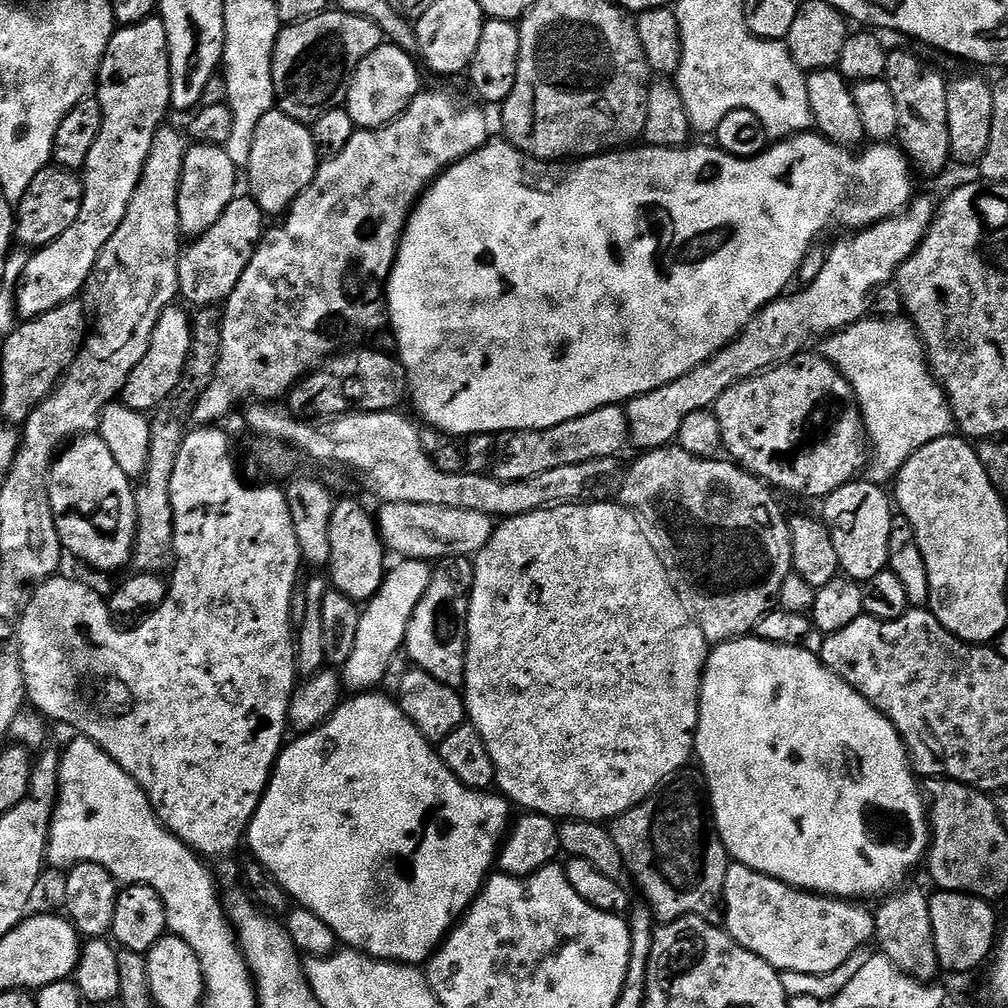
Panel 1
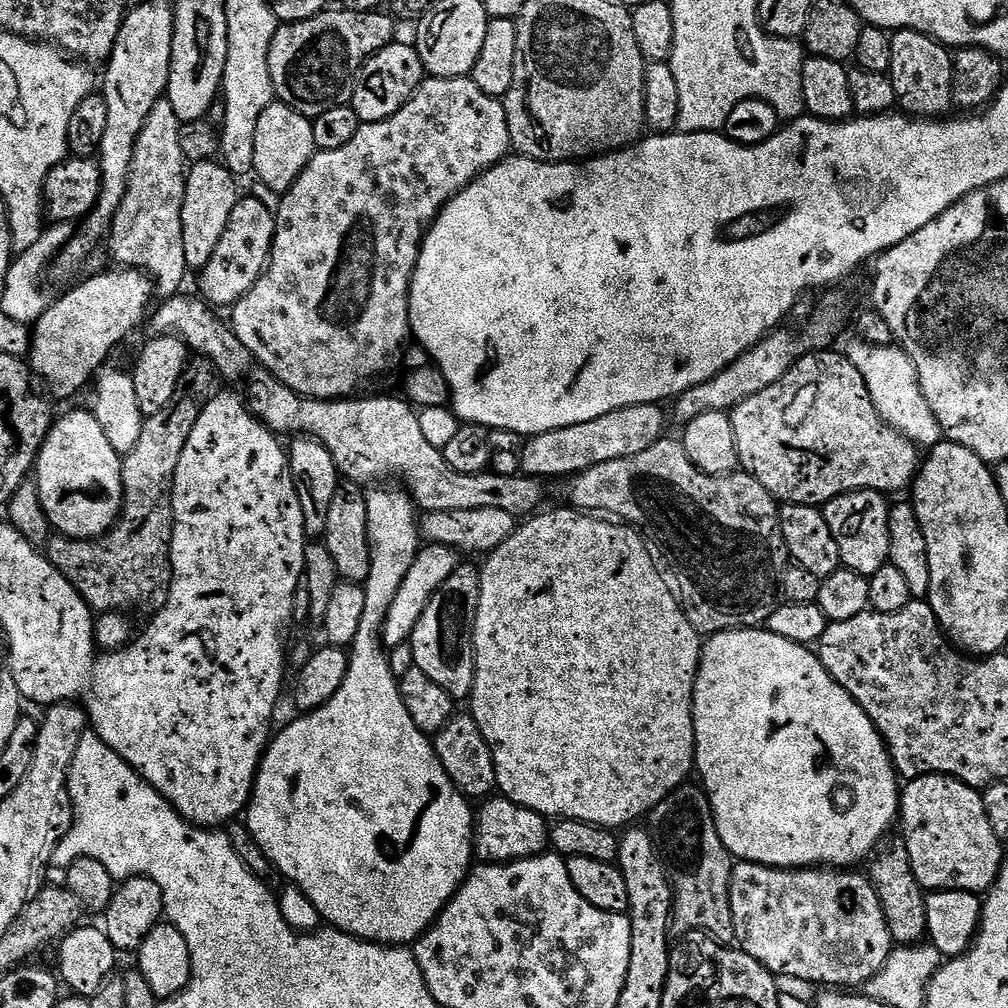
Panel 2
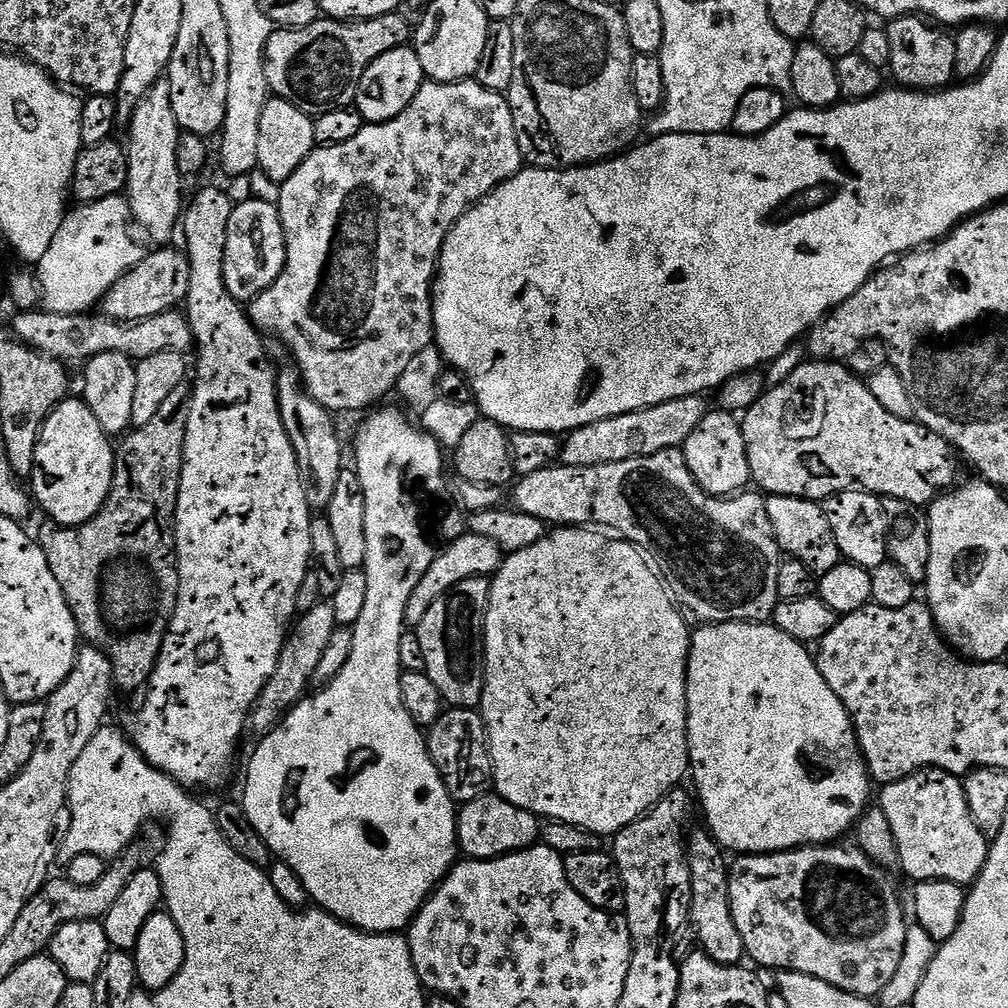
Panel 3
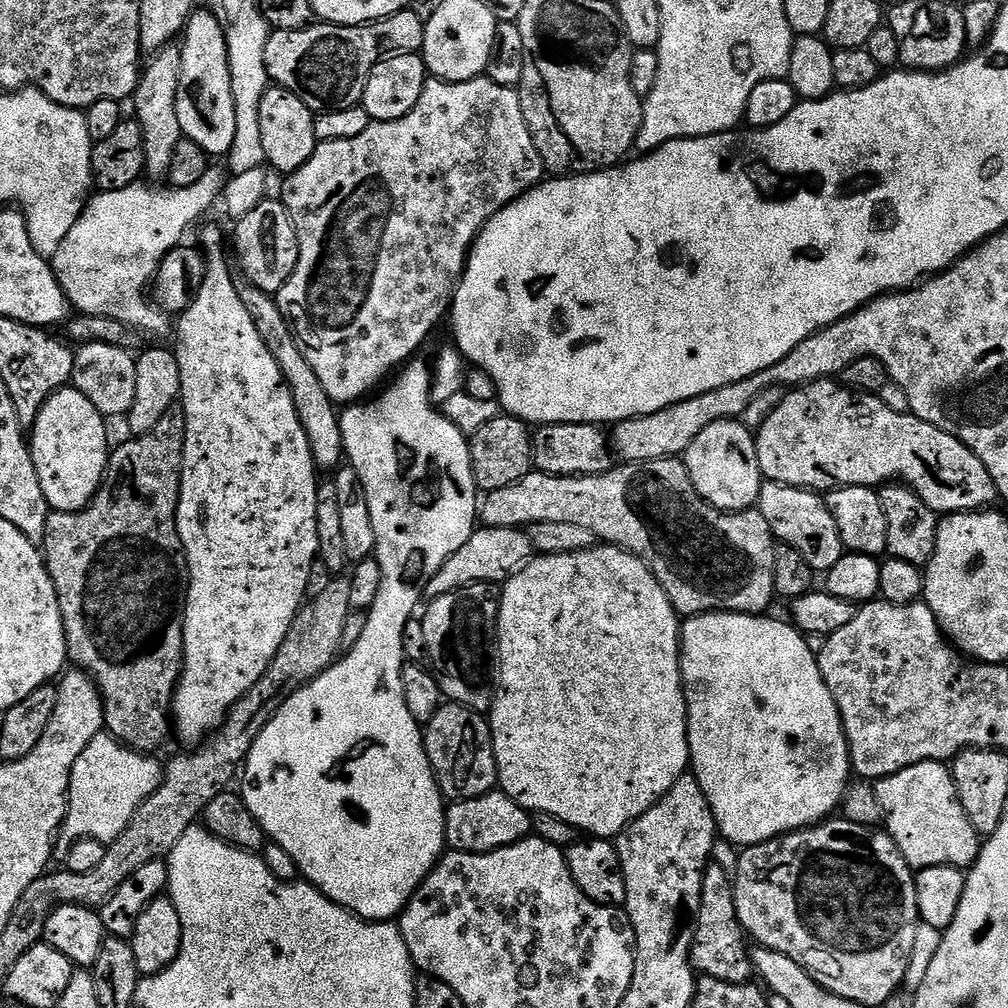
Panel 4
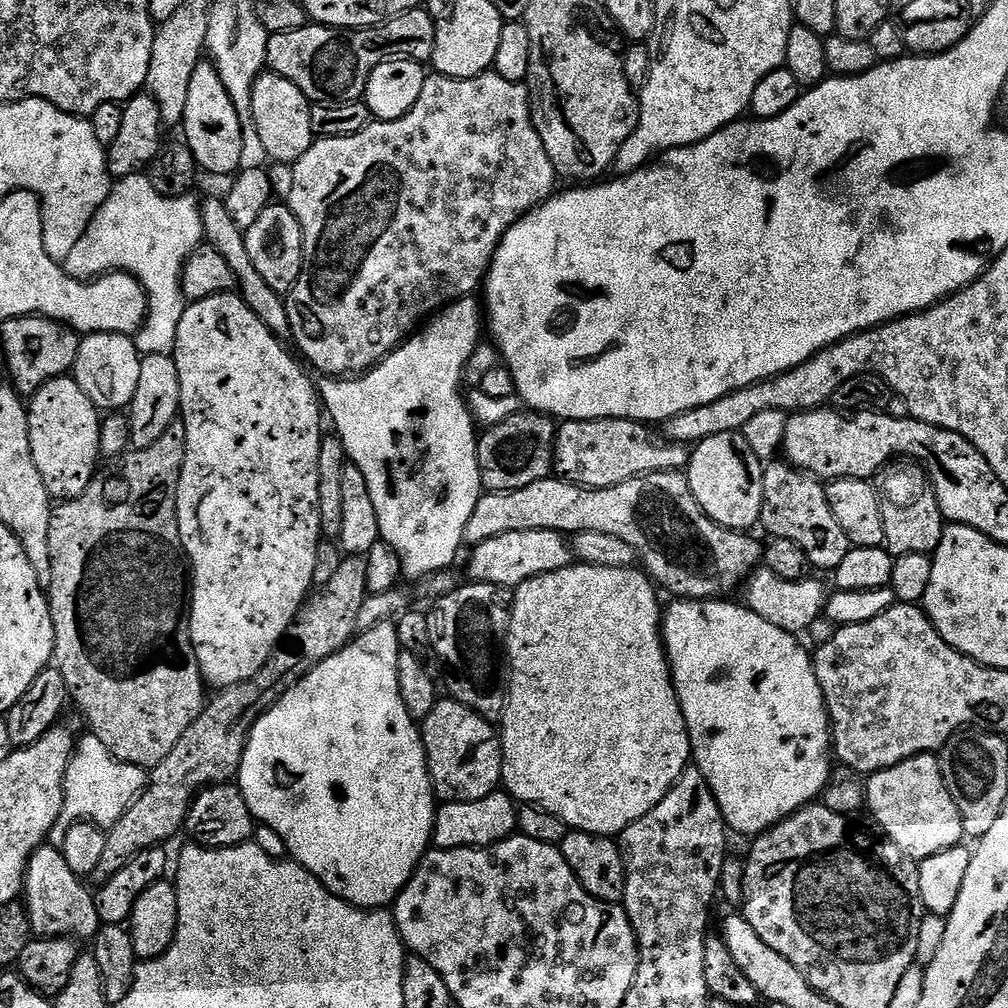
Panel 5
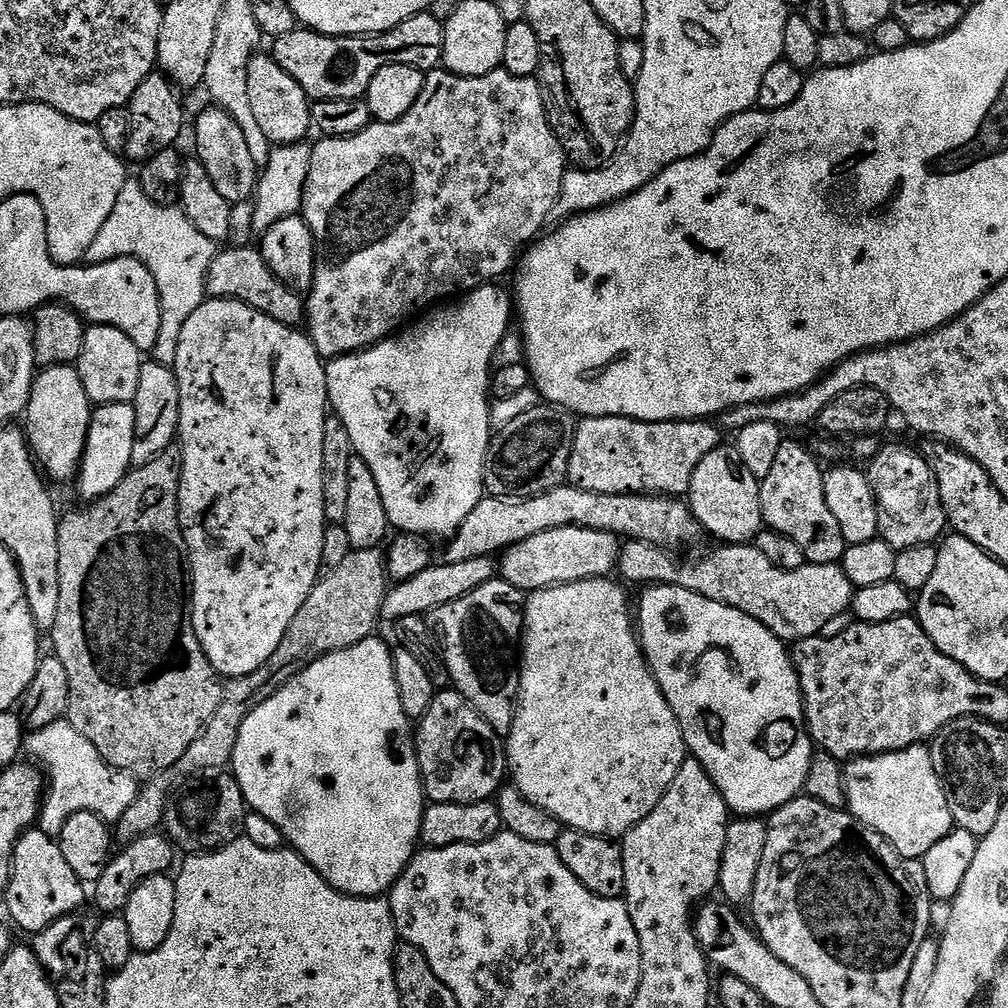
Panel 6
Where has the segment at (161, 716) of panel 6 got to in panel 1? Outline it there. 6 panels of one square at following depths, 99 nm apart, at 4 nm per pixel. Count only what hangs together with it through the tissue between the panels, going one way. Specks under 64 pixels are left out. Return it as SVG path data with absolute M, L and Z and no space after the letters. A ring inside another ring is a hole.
M219 307L199 309L191 317L192 322L192 341L190 342L190 354L188 361L184 367L184 379L178 382L176 389L167 396L155 412L150 416L150 458L148 465L144 471L144 475L139 477L138 483L135 485L136 493L136 541L132 547L132 557L130 559L131 567L137 573L155 572L163 573L173 563L174 553L174 510L170 502L170 474L174 474L174 462L178 462L178 450L182 446L186 435L186 427L184 428L184 416L191 413L193 404L199 398L201 392L207 388L209 382L212 381L216 372L216 363L220 357L222 350L222 326L224 325L224 314Z

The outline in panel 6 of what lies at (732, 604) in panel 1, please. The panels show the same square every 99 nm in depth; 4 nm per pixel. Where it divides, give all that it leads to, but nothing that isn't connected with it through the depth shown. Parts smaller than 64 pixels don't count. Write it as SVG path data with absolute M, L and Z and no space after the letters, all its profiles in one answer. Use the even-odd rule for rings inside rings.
M561 486L543 492L537 496L528 496L524 500L505 498L503 496L485 495L484 499L470 510L466 522L458 526L458 530L447 541L447 562L466 562L473 558L486 558L503 553L504 549L522 542L526 538L534 538L534 534L542 534L542 530L554 530L562 526L574 526L589 528L590 530L602 530L613 532L615 536L629 540L641 540L650 542L659 548L669 550L680 550L676 548L688 548L696 544L702 537L700 524L694 518L692 509L688 507L683 499L671 496L623 496L622 494L594 494L586 490L578 490L571 486Z

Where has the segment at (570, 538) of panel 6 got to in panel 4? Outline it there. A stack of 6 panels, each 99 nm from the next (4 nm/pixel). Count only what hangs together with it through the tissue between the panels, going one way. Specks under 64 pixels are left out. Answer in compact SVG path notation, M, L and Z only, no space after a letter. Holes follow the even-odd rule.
M477 527L470 542L466 542L466 546L462 546L462 550L458 550L458 554L450 557L446 566L442 566L442 570L438 570L434 578L430 578L424 591L425 597L433 601L442 594L450 594L460 588L492 586L495 580L503 582L515 572L519 572L529 560L533 559L533 556L532 537L525 531L519 528Z

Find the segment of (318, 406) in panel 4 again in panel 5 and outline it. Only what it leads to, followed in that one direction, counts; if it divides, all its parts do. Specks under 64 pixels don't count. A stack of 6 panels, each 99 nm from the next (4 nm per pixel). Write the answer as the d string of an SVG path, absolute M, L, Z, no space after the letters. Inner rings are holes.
M223 199L203 201L200 204L200 213L204 227L204 240L214 250L218 250L218 254L222 254L222 258L226 258L226 263L230 266L236 279L236 288L240 299L246 302L246 306L250 306L250 310L254 310L254 314L258 314L258 322L262 322L262 326L269 328L275 336L291 337L292 327L285 297L279 292L270 290L270 286L266 286L262 274L258 274L258 270L254 270L254 262L250 262L250 253L246 250L244 229L238 226L238 222L234 222L227 203Z

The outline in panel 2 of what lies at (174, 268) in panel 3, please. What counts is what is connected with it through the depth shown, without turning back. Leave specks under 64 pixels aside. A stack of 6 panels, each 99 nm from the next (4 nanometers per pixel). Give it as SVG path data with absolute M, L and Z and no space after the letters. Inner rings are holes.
M139 268L115 271L92 276L65 296L53 299L34 322L26 360L33 377L40 379L41 376L53 397L68 400L87 384L89 387L97 373L109 363L108 355L115 350L116 344L122 343L149 315L148 303L154 297L152 277Z

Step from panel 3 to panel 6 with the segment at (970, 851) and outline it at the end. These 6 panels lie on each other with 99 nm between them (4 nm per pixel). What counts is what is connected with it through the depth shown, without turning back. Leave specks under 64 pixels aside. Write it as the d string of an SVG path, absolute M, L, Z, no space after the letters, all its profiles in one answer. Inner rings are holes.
M923 743L905 748L902 752L883 752L880 756L857 756L843 765L844 789L846 790L847 811L855 820L861 820L867 828L873 828L891 844L899 856L908 860L920 860L930 846L942 842L953 830L952 815L946 798L946 790L934 770L932 749Z

